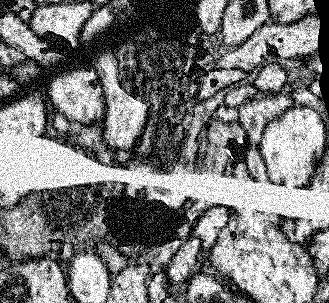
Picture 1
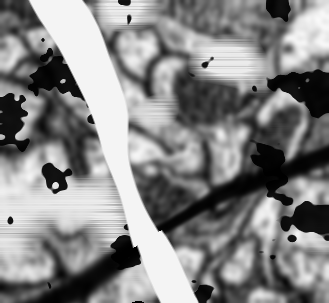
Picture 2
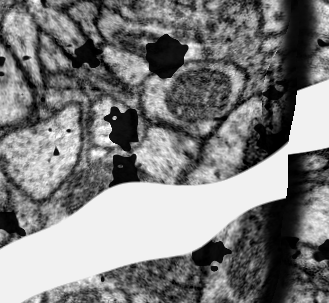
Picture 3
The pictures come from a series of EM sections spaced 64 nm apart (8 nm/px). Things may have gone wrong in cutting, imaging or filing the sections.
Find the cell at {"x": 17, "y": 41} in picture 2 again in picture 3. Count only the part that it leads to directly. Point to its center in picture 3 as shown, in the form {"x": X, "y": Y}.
{"x": 20, "y": 29}

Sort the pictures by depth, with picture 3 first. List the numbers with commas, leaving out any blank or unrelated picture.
3, 1, 2

